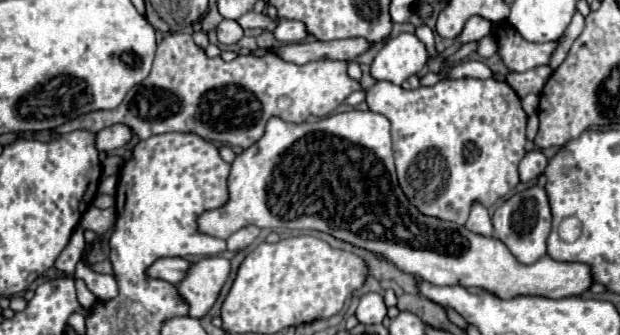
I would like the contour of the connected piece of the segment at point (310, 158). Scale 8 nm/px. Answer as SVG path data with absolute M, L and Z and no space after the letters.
M349 110L341 114L327 116L313 124L289 124L281 118L271 118L265 136L251 148L237 154L231 164L229 174L229 202L223 208L203 212L197 220L203 234L227 240L233 232L253 224L259 228L289 228L289 230L319 230L327 232L339 240L351 242L353 246L367 248L407 274L421 276L423 280L447 286L461 284L467 288L485 288L499 298L515 298L523 294L565 298L579 296L591 286L591 270L585 264L557 262L549 254L541 256L533 264L521 264L507 250L507 246L497 238L487 238L469 232L465 226L453 222L423 216L409 200L403 196L391 150L389 120L371 110Z

